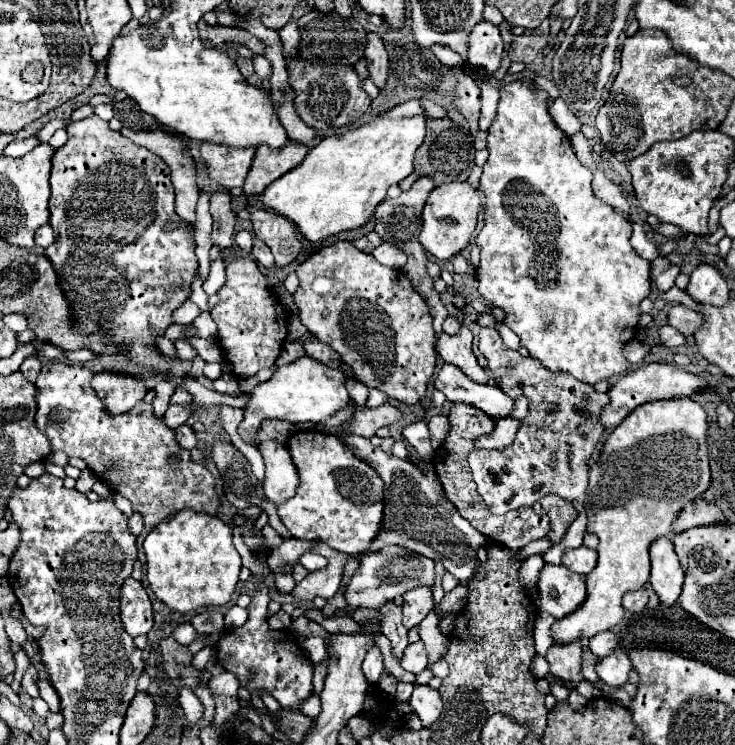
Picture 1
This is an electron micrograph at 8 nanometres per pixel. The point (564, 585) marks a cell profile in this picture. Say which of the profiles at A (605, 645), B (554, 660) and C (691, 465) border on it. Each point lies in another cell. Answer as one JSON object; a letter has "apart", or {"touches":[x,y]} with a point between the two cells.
{"A":"apart","B":"apart","C":{"touches":[579,605]}}

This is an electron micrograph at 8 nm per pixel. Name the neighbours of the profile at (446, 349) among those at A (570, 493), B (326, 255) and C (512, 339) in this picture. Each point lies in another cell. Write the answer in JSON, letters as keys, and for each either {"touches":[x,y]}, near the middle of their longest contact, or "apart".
{"A":{"touches":[489,375]},"B":{"touches":[435,344]},"C":"apart"}

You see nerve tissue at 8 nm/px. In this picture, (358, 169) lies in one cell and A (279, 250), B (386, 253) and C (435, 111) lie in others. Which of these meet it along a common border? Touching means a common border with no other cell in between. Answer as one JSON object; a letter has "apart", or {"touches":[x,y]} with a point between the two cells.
{"A":{"touches":[285,218]},"B":"apart","C":{"touches":[423,108]}}

